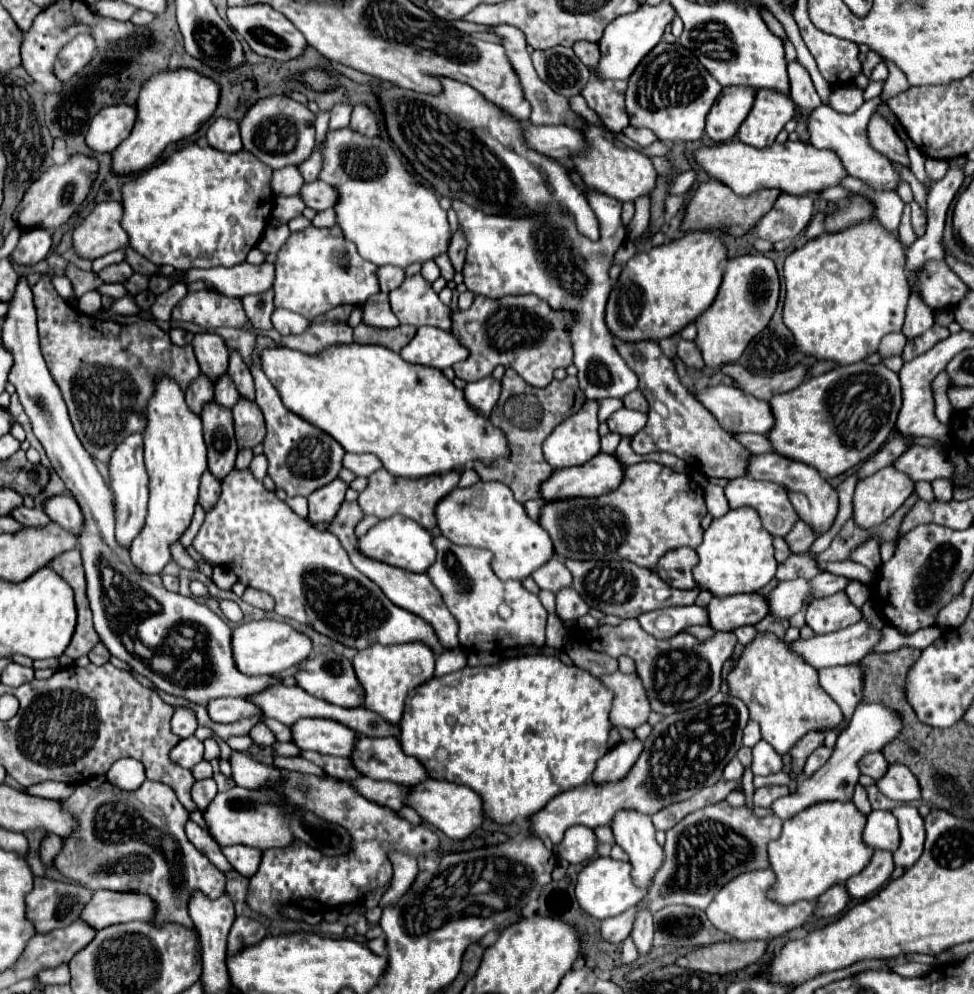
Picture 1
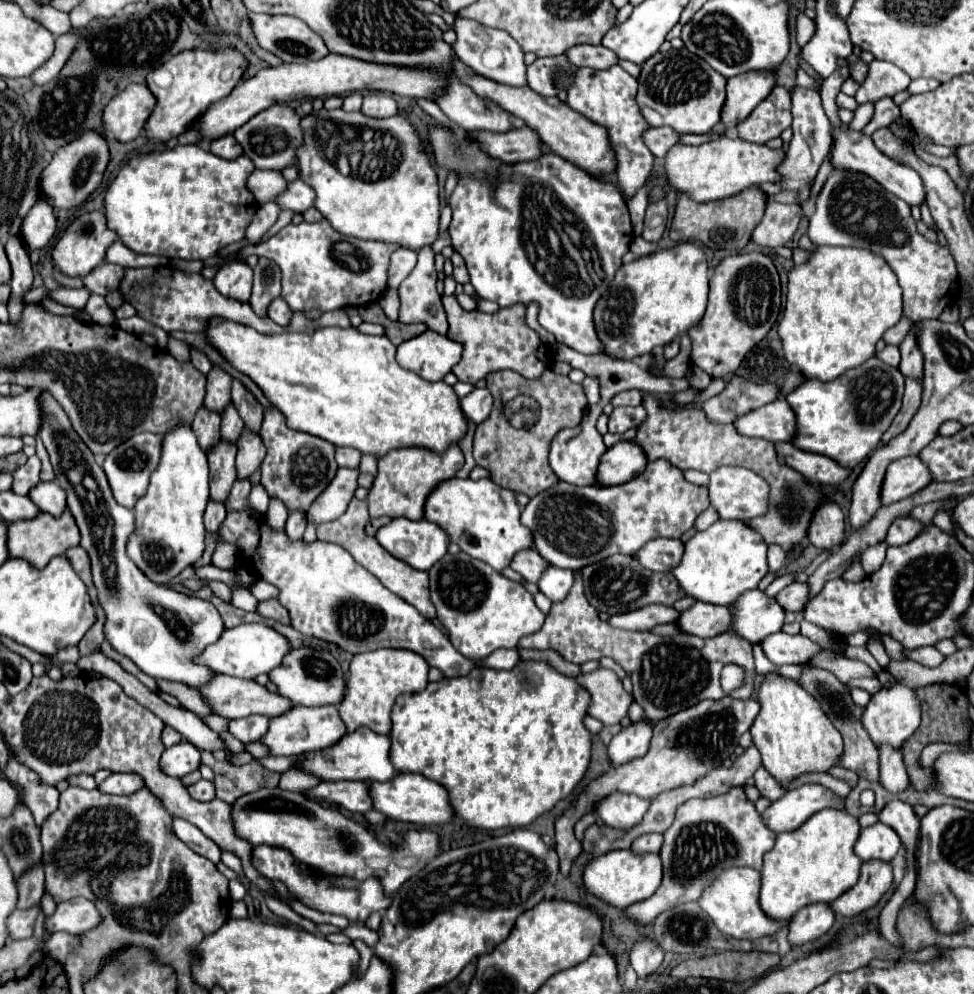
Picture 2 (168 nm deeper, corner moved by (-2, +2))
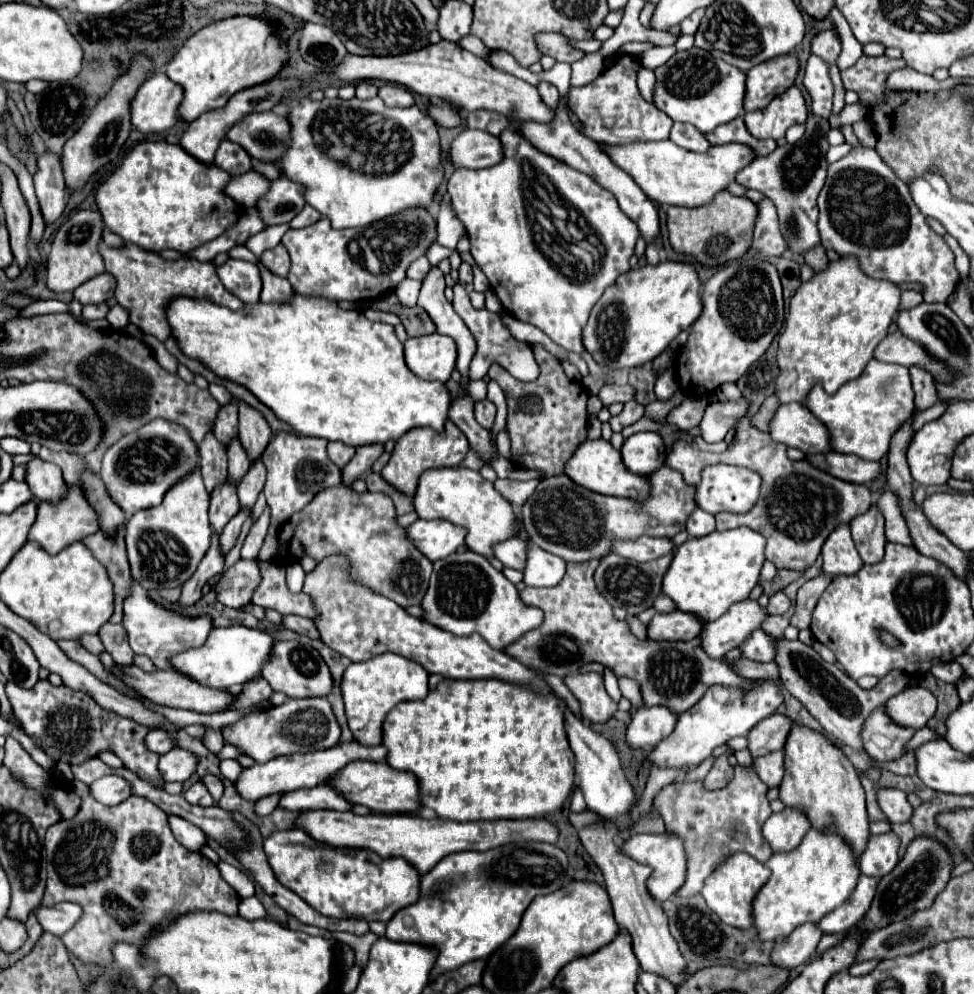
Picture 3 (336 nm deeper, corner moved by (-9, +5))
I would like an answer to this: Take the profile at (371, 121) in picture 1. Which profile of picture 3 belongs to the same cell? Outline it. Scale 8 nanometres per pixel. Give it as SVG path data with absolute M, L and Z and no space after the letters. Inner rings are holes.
M383 83L379 87L379 97L389 107L411 107L411 105L415 105L411 91L405 87L399 87L395 83Z

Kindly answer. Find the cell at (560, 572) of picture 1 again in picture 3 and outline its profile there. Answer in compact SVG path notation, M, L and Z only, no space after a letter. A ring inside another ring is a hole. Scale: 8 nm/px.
M511 537L511 539L505 539L501 543L495 543L493 555L505 567L523 571L525 569L525 547L527 547L527 541L523 541L521 537Z

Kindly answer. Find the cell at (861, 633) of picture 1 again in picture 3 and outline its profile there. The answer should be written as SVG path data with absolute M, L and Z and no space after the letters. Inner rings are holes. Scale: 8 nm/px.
M763 629L751 633L751 639L747 639L747 643L741 643L739 649L741 649L741 657L751 659L751 661L769 663L775 659L773 637L769 633L765 633Z

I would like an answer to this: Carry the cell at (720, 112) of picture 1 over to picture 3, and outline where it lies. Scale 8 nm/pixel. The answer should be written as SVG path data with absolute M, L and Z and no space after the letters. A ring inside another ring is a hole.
M783 55L779 59L769 59L759 67L747 71L747 93L745 111L763 109L769 101L783 91L787 91L799 73L799 59L795 55Z

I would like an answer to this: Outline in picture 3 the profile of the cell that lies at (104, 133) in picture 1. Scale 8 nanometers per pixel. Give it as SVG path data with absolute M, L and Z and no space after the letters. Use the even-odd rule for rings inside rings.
M165 71L149 77L131 103L131 123L143 133L161 133L179 121L183 87L173 83Z

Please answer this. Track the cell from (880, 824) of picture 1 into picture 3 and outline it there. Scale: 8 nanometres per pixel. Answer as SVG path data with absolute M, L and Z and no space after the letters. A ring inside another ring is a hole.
M889 831L885 835L871 835L865 853L861 855L859 869L869 877L883 877L893 871L899 861L899 837Z

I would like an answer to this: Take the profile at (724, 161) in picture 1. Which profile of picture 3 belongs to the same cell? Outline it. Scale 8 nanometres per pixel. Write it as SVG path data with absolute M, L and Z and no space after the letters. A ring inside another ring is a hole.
M669 139L655 143L629 143L627 147L603 143L599 147L617 167L621 167L625 173L633 177L633 181L653 203L677 207L707 205L715 197L715 193L723 191L731 181L735 181L739 169L743 169L747 163L755 159L751 147L739 143L711 147L707 153L685 151Z

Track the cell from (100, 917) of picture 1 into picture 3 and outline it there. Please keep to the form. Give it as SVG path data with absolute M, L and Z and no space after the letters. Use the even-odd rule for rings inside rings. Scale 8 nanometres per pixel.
M57 903L53 907L37 905L35 917L45 931L61 937L77 923L77 919L81 917L81 907L75 903Z

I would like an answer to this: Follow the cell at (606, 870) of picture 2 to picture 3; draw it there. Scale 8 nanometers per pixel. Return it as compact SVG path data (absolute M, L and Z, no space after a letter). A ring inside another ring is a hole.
M643 833L643 835L633 835L633 837L629 837L629 839L625 841L623 851L625 851L631 859L653 867L653 875L647 879L647 887L649 887L651 895L653 895L657 901L667 901L667 899L671 899L671 897L679 891L679 887L685 883L687 857L685 857L685 853L683 853L683 841L677 839L675 835L671 835L671 833L659 833L659 835Z

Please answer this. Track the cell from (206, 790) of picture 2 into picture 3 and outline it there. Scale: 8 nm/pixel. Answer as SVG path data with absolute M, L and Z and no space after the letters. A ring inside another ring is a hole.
M201 781L195 783L189 791L185 791L185 799L187 799L191 805L201 805L201 807L211 807L211 805L215 805L215 803L213 803L213 797L209 795L207 787L205 787Z

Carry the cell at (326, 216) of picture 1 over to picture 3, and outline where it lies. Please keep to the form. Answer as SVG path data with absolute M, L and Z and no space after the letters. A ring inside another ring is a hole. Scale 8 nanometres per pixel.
M305 205L303 211L289 223L289 227L291 227L291 229L301 229L301 227L305 227L305 225L311 225L311 223L319 221L319 219L321 219L321 213L315 211L311 205Z

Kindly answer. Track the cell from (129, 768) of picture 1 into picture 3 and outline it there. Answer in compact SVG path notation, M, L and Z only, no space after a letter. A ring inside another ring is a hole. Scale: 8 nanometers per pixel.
M107 775L103 779L97 779L95 783L89 785L89 791L91 791L91 797L103 805L123 803L123 799L131 795L129 783L117 775Z

